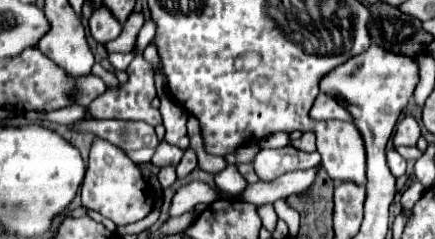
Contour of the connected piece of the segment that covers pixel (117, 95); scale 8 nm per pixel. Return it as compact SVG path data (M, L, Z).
M136 55L134 61L128 65L126 69L128 73L128 83L122 85L120 89L106 89L106 93L102 97L96 97L90 105L88 105L88 115L96 117L96 119L124 119L124 121L146 121L148 125L156 127L162 123L162 117L158 113L158 109L152 107L152 99L156 97L156 89L154 89L154 75L152 75L152 67L142 59L142 55Z

